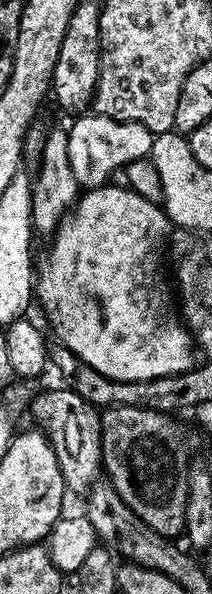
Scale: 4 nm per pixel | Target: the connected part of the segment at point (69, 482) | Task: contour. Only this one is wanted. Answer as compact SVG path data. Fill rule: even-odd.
M66 386L46 390L32 402L32 414L48 437L62 472L65 489L72 495L87 495L103 469L101 413Z

